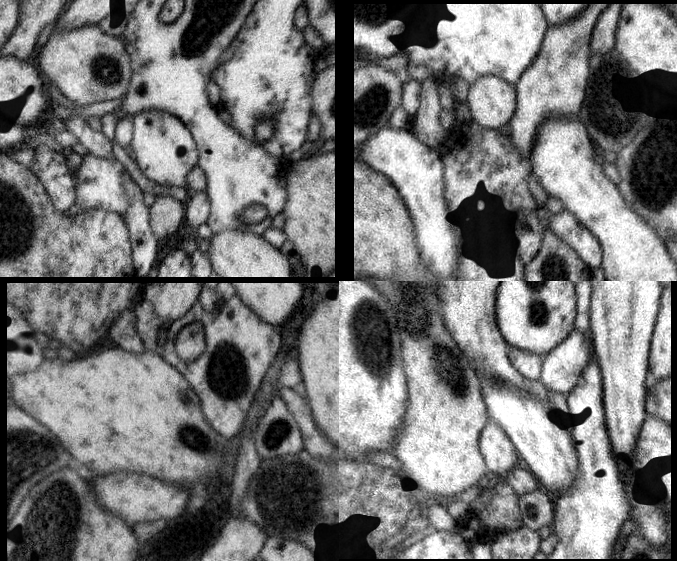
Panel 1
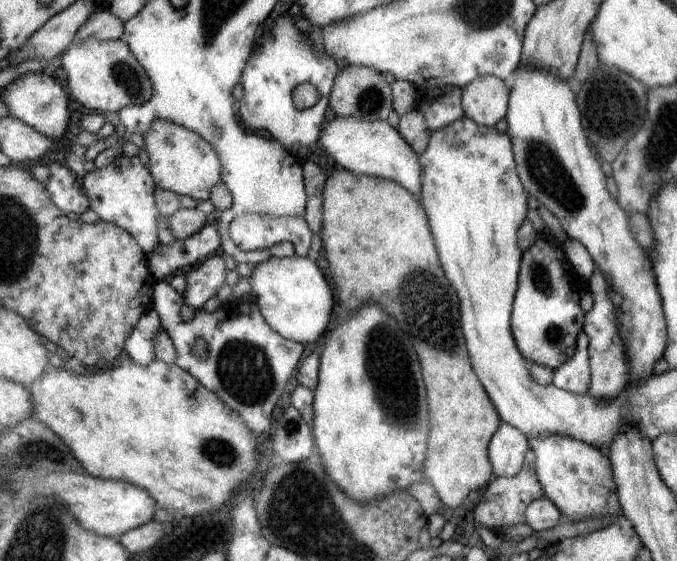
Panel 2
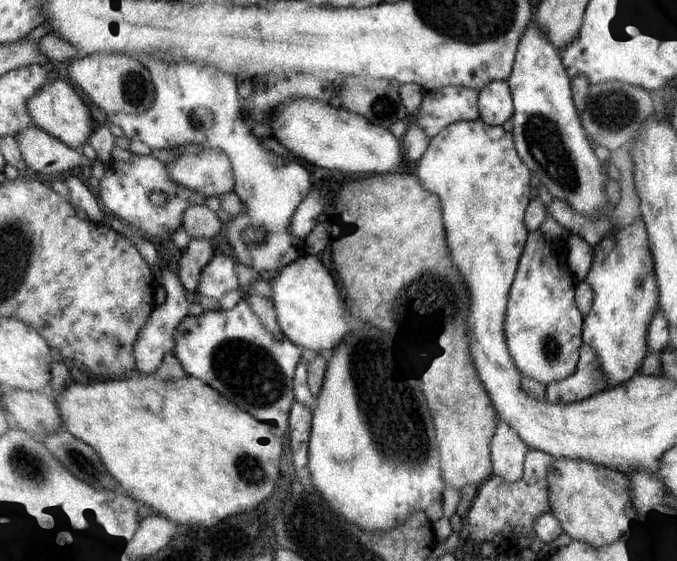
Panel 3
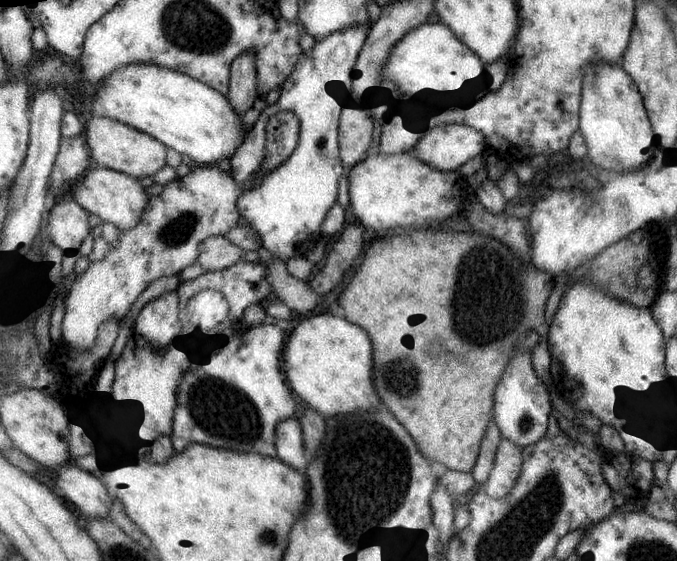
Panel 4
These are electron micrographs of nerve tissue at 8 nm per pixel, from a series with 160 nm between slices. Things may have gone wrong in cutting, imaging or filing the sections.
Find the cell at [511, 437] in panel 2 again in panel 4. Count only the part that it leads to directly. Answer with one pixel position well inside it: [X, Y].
[509, 460]

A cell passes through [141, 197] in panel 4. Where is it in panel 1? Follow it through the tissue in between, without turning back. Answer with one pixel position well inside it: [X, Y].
[11, 87]

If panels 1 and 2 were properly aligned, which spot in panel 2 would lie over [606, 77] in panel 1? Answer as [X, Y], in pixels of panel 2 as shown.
[595, 69]

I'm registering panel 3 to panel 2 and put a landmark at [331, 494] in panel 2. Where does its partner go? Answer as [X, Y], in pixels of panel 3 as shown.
[332, 496]

